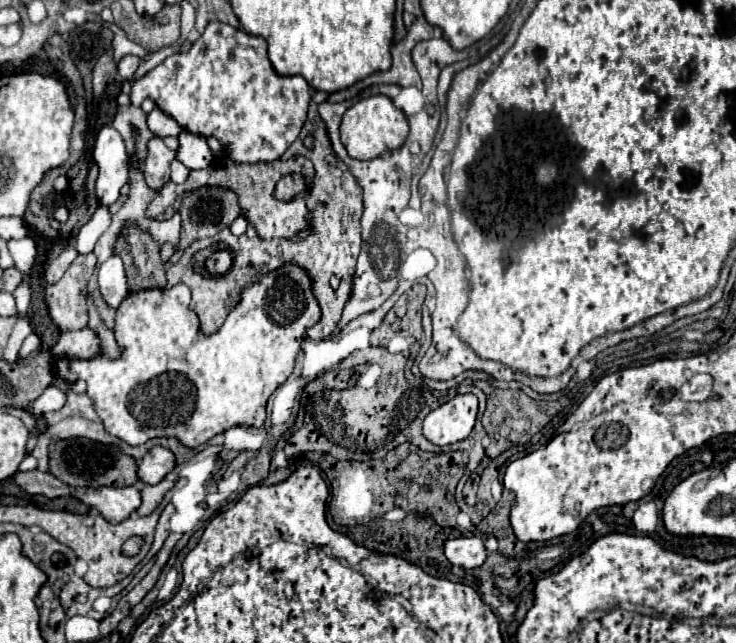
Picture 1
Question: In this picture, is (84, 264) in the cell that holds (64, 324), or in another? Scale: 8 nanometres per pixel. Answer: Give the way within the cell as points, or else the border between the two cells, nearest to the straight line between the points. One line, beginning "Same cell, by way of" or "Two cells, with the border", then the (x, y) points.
Same cell, by way of (72, 294)

